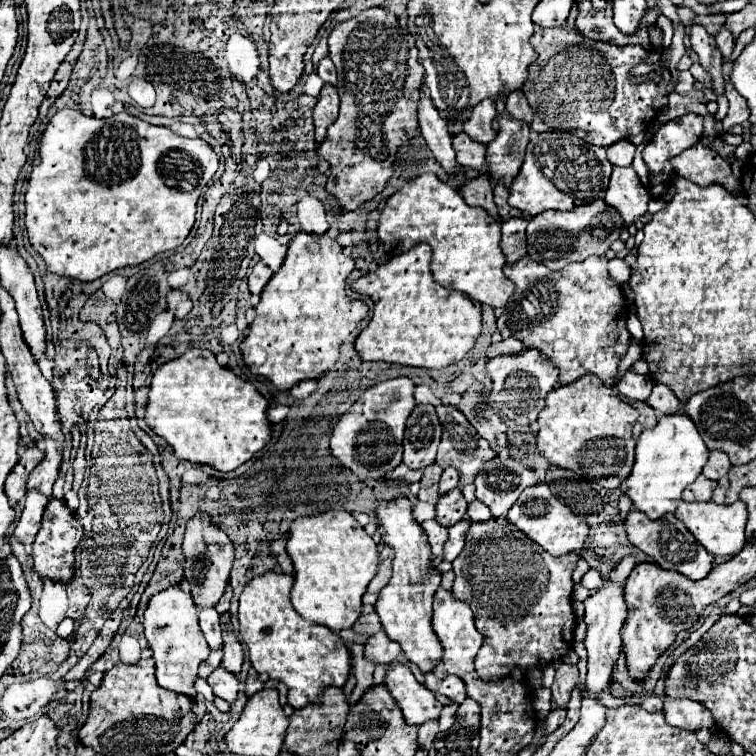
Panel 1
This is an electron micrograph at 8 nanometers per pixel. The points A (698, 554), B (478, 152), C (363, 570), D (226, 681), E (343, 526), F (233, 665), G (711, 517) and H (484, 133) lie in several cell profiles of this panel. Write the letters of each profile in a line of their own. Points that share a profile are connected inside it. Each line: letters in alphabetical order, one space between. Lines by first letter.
A
B
C E
D
F
G
H

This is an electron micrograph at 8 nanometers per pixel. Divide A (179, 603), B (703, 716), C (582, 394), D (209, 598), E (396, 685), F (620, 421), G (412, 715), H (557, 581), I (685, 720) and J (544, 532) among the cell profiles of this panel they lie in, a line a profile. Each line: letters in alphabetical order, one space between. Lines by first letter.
A
B I
C F
D
E G
H
J

